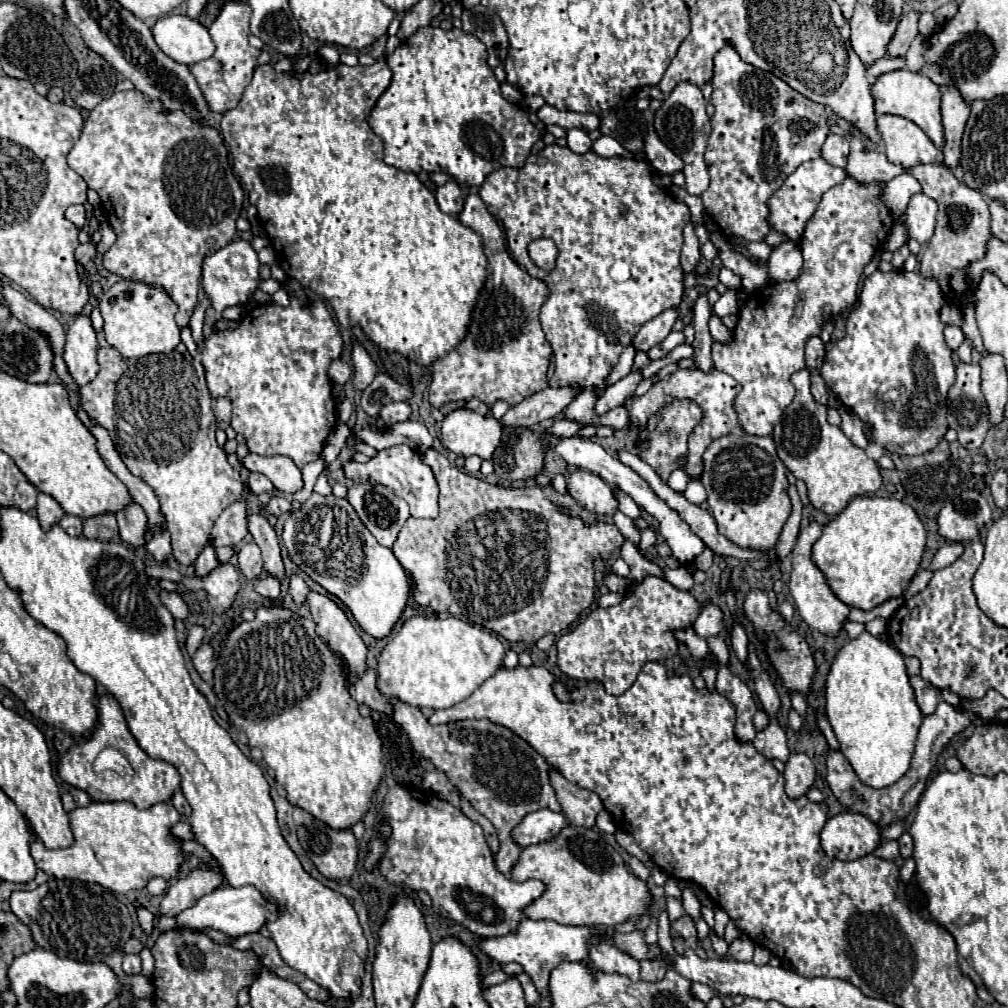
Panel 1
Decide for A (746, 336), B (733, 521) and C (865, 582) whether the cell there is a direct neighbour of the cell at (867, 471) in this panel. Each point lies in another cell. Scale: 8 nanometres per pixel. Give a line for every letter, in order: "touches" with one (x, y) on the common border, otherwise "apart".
A: touches (781, 416)
B: touches (778, 454)
C: touches (850, 500)

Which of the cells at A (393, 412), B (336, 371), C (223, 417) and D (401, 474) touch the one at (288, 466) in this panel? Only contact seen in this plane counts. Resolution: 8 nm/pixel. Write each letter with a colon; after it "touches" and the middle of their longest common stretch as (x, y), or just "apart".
A: apart
B: apart
C: apart
D: apart

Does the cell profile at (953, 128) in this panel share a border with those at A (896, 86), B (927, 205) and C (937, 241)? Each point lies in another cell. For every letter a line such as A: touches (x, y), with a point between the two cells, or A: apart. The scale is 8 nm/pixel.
A: touches (941, 119)
B: apart
C: touches (945, 165)

